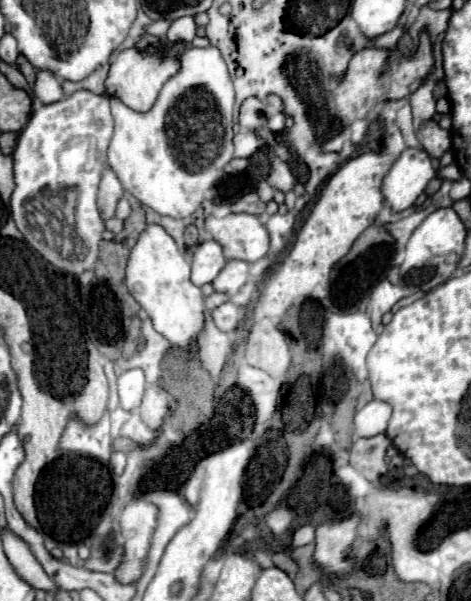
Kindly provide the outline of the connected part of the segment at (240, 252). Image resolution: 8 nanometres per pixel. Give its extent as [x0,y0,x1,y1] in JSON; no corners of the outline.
[205,213,269,261]

